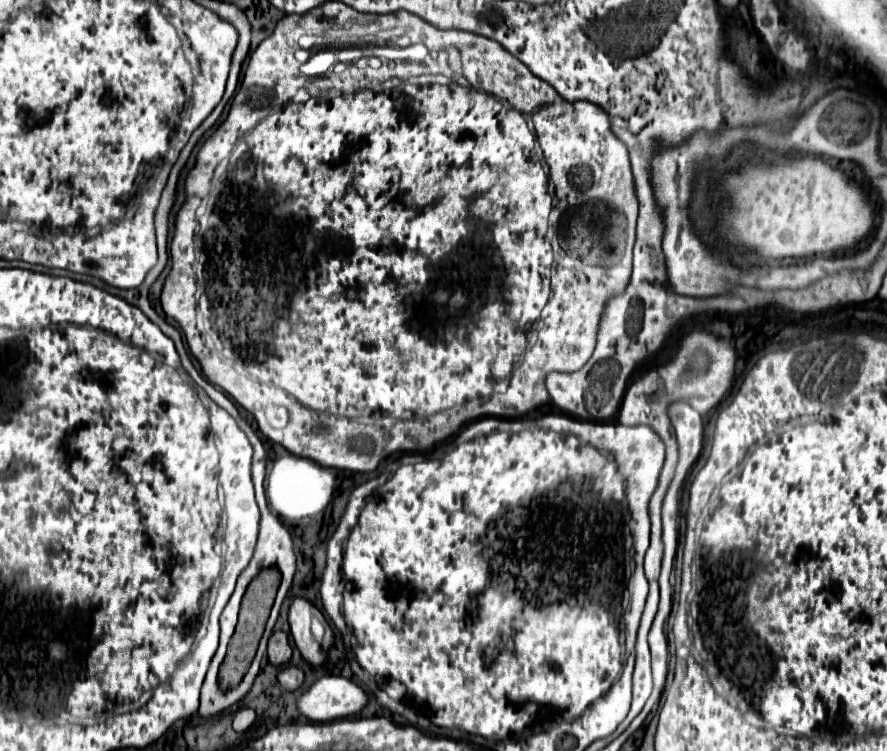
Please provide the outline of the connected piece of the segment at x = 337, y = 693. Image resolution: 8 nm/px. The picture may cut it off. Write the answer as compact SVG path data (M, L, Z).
M322 676L296 698L296 710L314 722L330 722L360 712L366 692L342 676Z

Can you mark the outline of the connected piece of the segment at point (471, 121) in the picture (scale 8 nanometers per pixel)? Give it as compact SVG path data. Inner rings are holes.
M330 2L324 4L324 8L316 8L314 12L310 12L310 16L284 16L276 24L272 36L266 38L250 54L244 80L234 96L226 120L204 142L204 146L198 152L196 166L188 176L186 182L188 196L182 210L176 214L176 232L170 244L172 270L166 278L160 296L162 310L166 312L166 316L174 318L182 328L188 348L200 362L204 376L212 384L220 386L226 394L230 394L240 406L244 406L256 418L260 432L266 438L270 438L276 444L282 444L288 452L296 456L318 462L320 466L354 470L354 472L374 470L382 458L390 456L396 450L412 450L412 452L426 450L434 442L440 442L456 434L460 426L468 420L476 420L482 416L516 418L546 404L550 398L544 386L546 372L552 370L574 372L586 364L586 360L592 356L596 348L600 318L606 308L606 302L624 292L632 274L632 256L622 256L618 264L600 262L598 268L590 268L590 244L578 242L580 236L584 234L582 204L590 204L590 208L598 208L598 216L602 216L606 224L618 222L618 224L610 224L610 228L618 228L620 232L634 232L636 216L638 216L638 206L634 206L634 210L624 208L624 204L638 204L634 176L630 172L626 146L612 134L610 118L602 108L586 100L576 100L576 102L564 100L554 86L534 76L526 64L510 56L508 52L502 52L502 46L490 38L466 30L454 30L454 28L440 30L410 12L384 14L384 20L380 18L382 18L380 14L362 14L342 2ZM302 34L332 36L332 38L340 38L346 34L348 38L360 42L372 42L374 44L374 47L370 47L372 56L380 58L384 65L390 64L391 68L395 69L392 74L397 78L359 80L357 70L349 65L347 77L352 80L325 80L324 87L317 86L319 80L309 80L307 90L312 97L320 97L330 90L336 90L342 93L338 98L322 96L322 100L308 98L306 102L292 102L294 94L298 92L298 70L300 70L300 62L294 60L294 52L298 50L298 38ZM455 69L458 69L457 80L455 80ZM524 116L534 124L538 137L534 136L534 132L528 128L528 120ZM536 141L542 149L543 158L550 168L550 178L556 186L558 202L554 208L552 208L552 195L548 191L549 177L536 156ZM202 196L204 202L208 203L206 212L198 209L202 204ZM446 288L450 288L448 294L452 294L446 300L442 300L442 296L430 296L430 294L442 294L442 290L446 292ZM196 292L198 292L198 310L200 310L198 327ZM370 418L376 418L376 422L374 424L366 422Z

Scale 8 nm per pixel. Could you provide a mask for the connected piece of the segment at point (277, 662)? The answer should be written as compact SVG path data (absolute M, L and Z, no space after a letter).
M274 632L268 640L268 660L274 666L282 666L290 660L292 648L288 644L288 636L284 632Z

